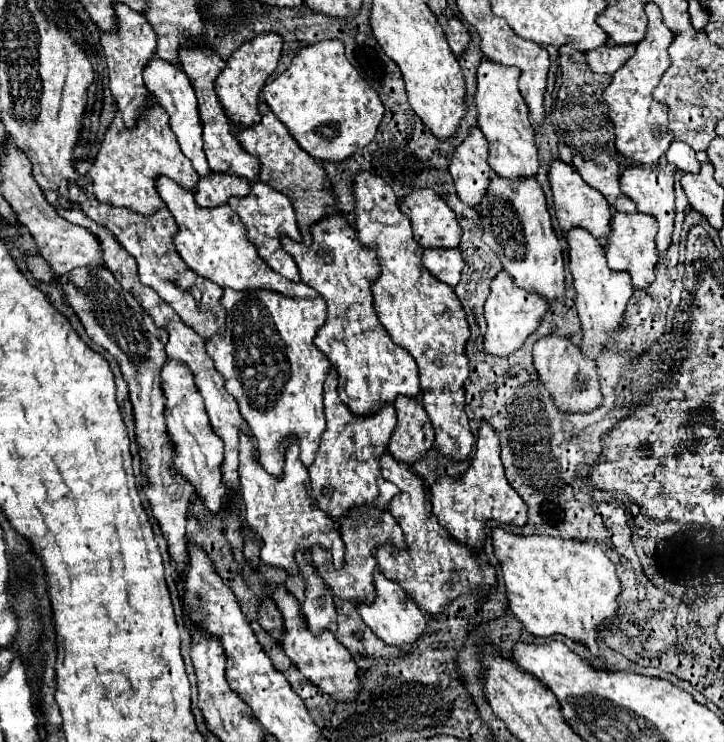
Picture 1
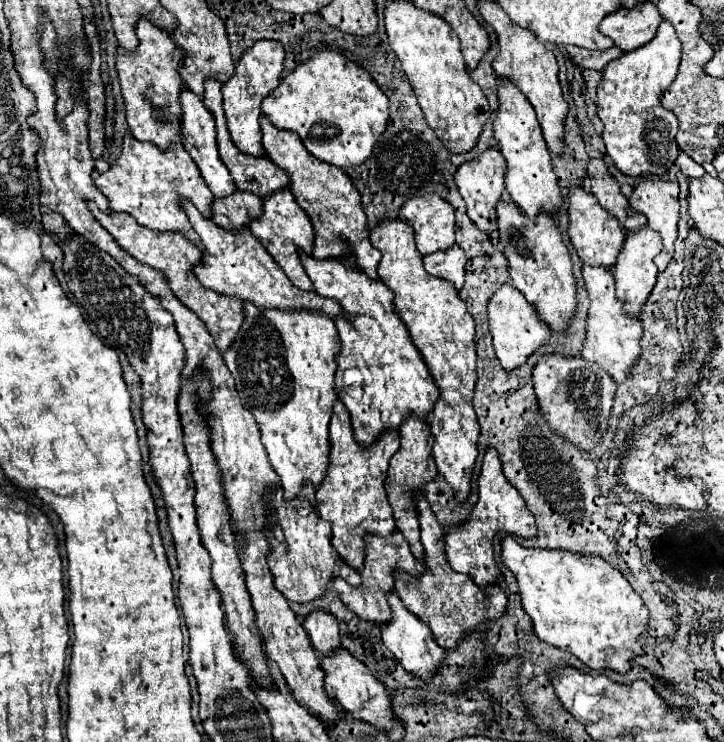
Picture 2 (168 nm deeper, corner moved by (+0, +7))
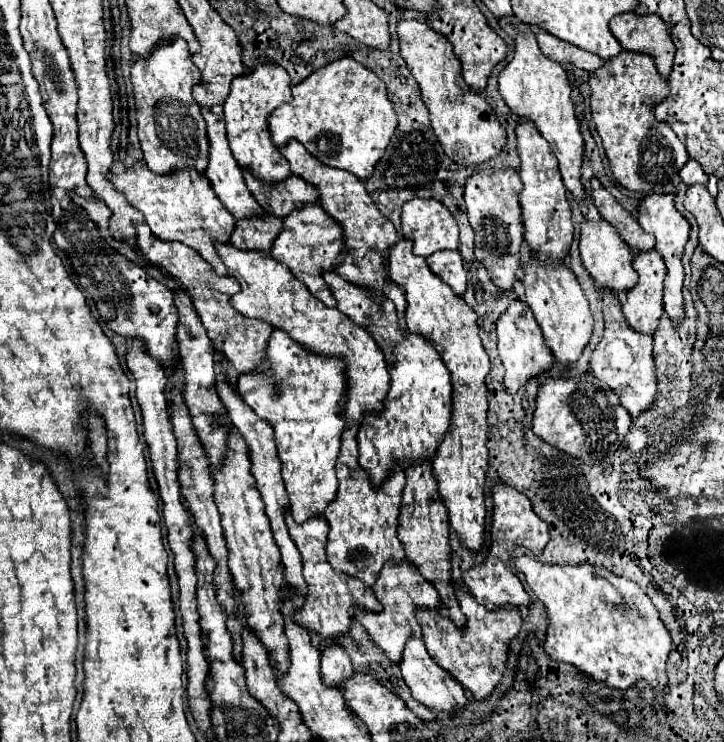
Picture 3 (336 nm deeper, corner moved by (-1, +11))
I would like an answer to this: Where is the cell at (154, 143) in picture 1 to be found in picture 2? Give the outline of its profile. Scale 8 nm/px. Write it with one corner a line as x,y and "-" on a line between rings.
127,134
123,140
121,156
111,166
111,170
95,176
95,184
107,196
113,212
131,214
139,224
143,224
149,230
179,232
201,252
205,252
199,236
191,230
181,200
191,200
205,218
213,218
211,204
215,196
209,192
203,176
199,174
197,164
187,154
187,150
183,150
181,144
175,144
171,146
171,150
161,152
155,144
139,142
131,134

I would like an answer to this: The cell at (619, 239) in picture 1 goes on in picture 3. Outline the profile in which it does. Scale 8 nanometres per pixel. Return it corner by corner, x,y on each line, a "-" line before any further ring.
652,248
652,252
638,252
632,260
632,266
638,272
638,282
634,288
630,288
630,292
626,292
622,312
626,316
626,322
636,332
654,334
664,312
662,282
666,266
656,248

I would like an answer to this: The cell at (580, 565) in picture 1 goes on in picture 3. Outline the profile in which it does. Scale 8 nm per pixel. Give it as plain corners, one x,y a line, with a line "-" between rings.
514,556
514,566
518,572
524,574
528,586
532,588
532,592
548,612
550,626
546,630
544,648
554,660
572,664
574,668
586,672
590,678
604,680
608,686
620,690
634,686
638,680
648,680
656,692
656,702
658,702
656,708
662,706
662,690
668,682
666,658
672,648
672,638
662,620
658,618
656,606
636,582
618,576
602,566
586,562
576,566
558,566
558,564
542,564
528,556

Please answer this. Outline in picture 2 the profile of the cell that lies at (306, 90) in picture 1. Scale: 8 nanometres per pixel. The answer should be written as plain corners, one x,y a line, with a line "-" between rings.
331,50
317,52
283,78
283,84
263,100
261,112
275,128
297,132
317,160
343,170
359,166
371,156
389,118
387,96
369,72

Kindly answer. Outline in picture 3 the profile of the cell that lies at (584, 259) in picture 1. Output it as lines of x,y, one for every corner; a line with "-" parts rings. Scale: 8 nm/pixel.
604,288
602,296
602,312
604,312
604,334
602,340
596,344
590,366
598,380
608,384
620,398
620,404
636,418
642,410
646,410
656,394
656,374
654,374
654,360
652,360
652,336
634,332
622,314
622,304
616,294

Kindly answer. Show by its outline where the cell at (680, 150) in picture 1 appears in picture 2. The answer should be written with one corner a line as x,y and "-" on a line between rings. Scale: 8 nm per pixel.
683,152
679,154
679,158
677,158
677,162
675,162
675,164
679,166
681,174
683,174
683,176
687,176
687,178
701,178
701,176
705,174
703,166
701,166
701,164
697,164
695,160
691,160
689,156
685,156

